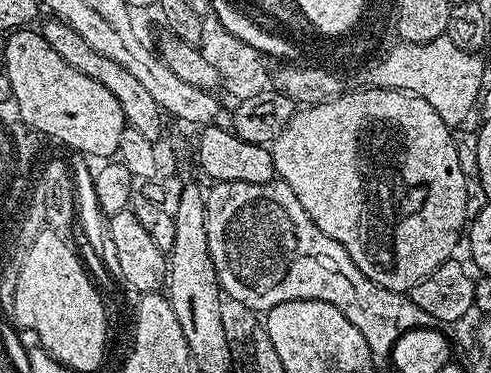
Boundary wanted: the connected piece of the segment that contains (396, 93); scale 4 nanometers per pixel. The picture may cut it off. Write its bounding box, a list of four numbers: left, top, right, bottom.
[272,88,468,295]

